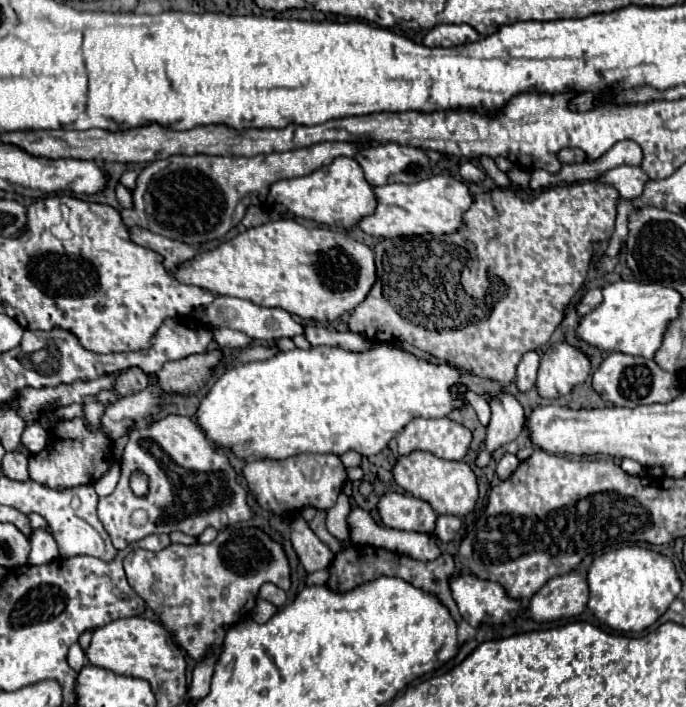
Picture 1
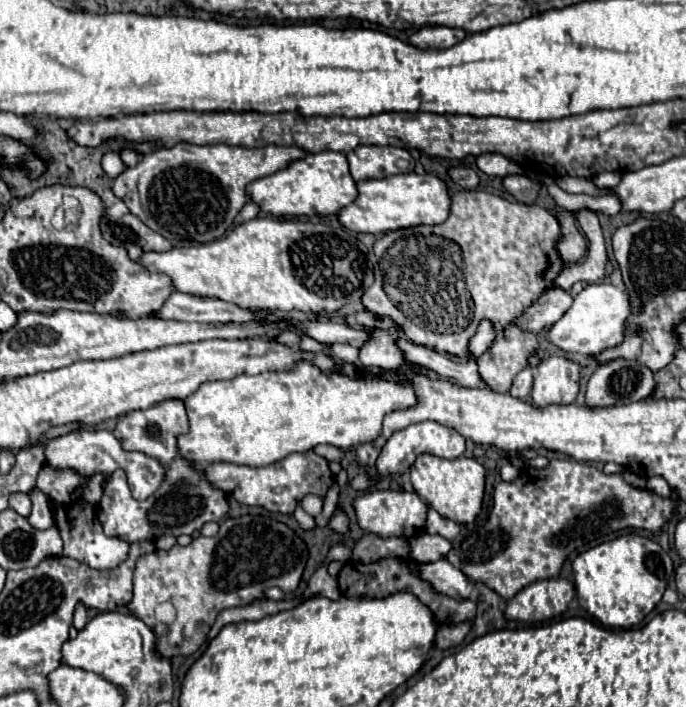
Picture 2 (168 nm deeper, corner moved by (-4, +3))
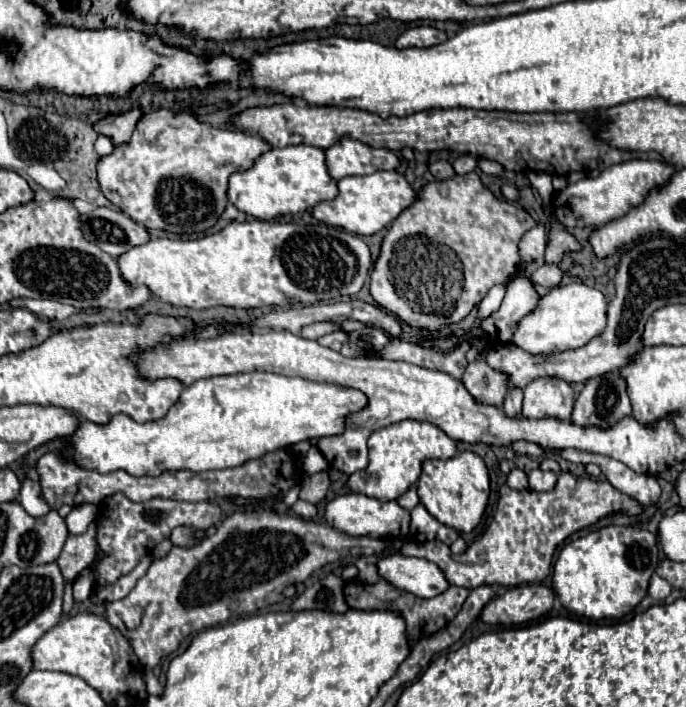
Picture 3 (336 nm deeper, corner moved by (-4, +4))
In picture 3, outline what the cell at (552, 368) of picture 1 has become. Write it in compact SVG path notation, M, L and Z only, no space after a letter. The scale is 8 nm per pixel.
M538 378L524 388L524 418L558 418L568 420L574 406L574 392L568 382L558 378Z

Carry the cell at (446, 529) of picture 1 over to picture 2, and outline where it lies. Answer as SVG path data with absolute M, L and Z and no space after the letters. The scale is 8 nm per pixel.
M428 509L426 533L438 533L444 539L454 539L460 533L460 525L456 521L450 521L450 519L438 515L434 509Z

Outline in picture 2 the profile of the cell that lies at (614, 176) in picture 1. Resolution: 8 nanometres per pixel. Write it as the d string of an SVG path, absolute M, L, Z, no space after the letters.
M606 171L606 173L600 173L596 175L592 181L598 185L598 187L616 187L622 179L622 173L620 171Z

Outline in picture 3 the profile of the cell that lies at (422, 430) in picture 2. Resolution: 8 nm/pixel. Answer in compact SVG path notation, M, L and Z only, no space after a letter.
M406 420L376 430L368 438L368 450L370 450L370 464L360 472L350 474L346 486L356 494L366 494L380 502L390 502L398 500L418 480L424 460L452 458L456 454L456 442L452 438L446 438L442 430L430 426L428 422Z

